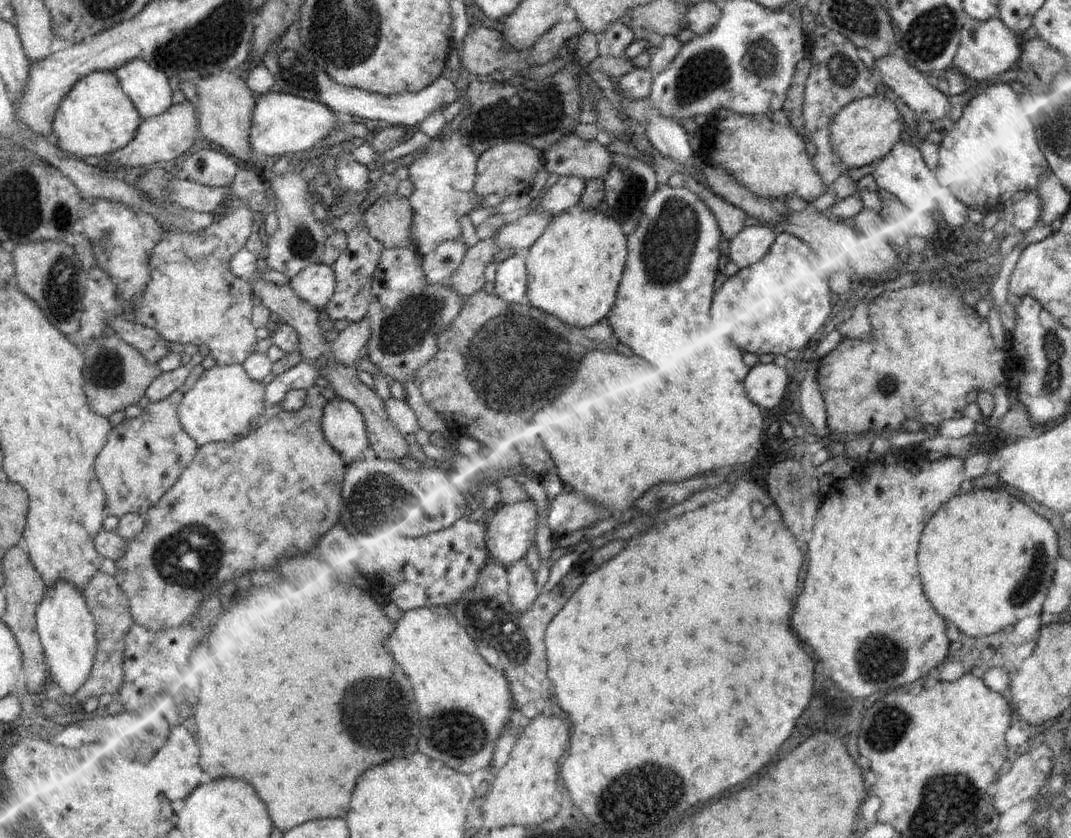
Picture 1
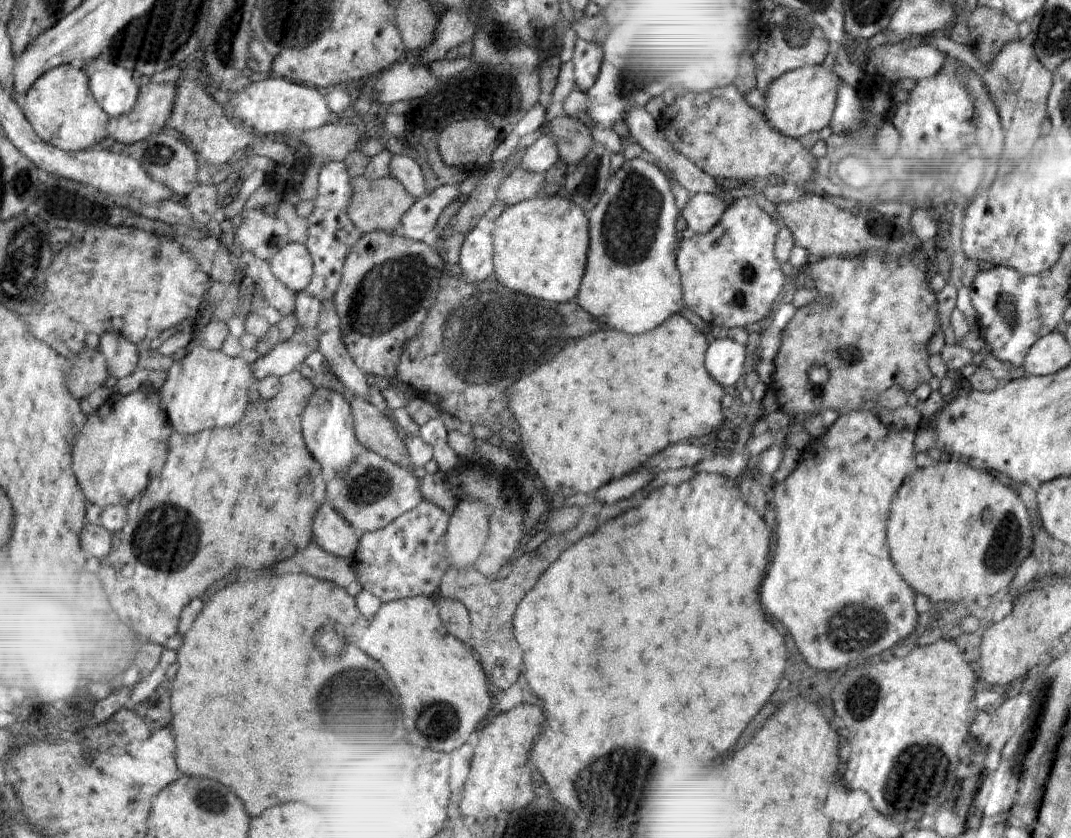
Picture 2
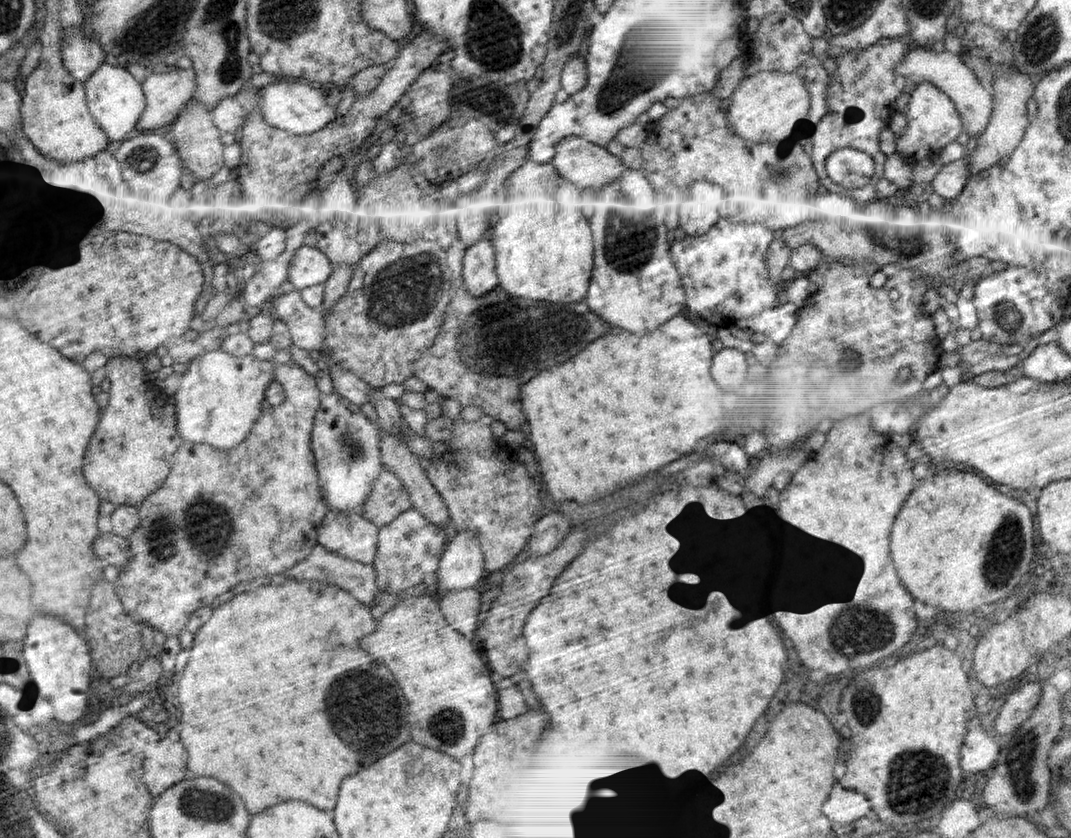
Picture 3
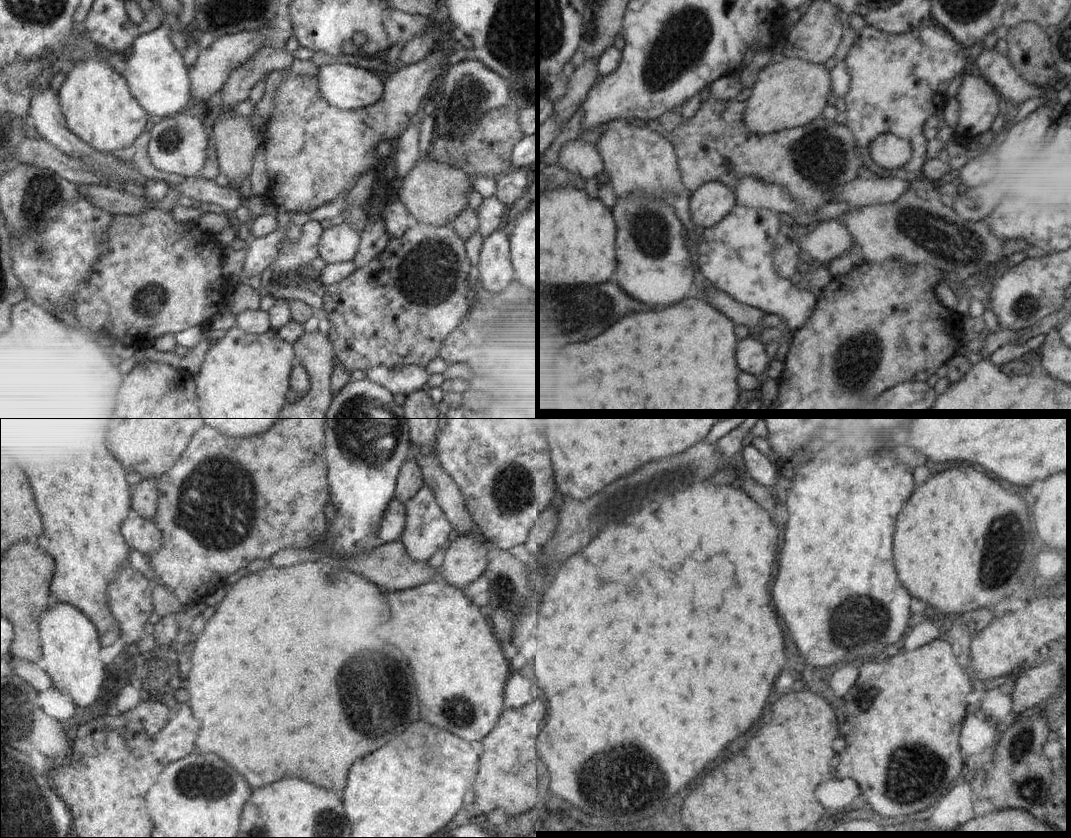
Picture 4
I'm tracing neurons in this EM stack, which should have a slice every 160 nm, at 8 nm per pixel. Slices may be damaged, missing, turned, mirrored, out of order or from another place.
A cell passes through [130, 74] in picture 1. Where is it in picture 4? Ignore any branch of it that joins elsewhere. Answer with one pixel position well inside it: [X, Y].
[157, 78]

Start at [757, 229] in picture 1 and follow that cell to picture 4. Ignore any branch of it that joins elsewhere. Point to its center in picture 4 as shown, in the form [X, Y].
[710, 205]

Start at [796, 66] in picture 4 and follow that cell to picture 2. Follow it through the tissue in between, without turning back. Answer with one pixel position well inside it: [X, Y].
[800, 103]

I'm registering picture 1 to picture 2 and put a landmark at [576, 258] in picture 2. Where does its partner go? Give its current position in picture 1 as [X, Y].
[608, 288]

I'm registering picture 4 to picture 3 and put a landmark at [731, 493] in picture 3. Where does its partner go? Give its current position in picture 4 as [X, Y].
[741, 477]

